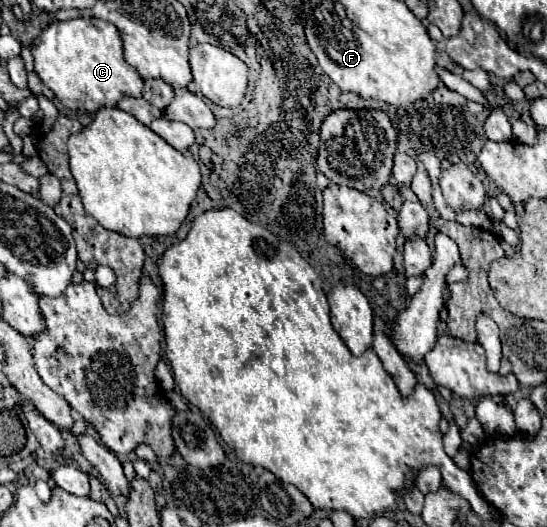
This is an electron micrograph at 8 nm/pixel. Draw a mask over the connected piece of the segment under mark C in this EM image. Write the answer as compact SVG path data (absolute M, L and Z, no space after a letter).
M101 19L53 21L33 41L35 73L55 93L63 107L73 111L97 113L101 107L113 107L121 97L139 97L143 79L137 69L123 59L123 43L115 25Z

